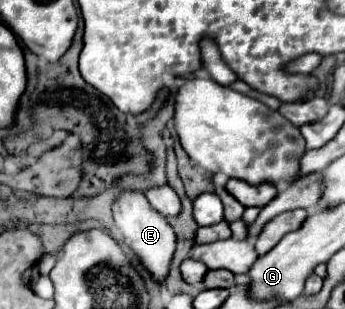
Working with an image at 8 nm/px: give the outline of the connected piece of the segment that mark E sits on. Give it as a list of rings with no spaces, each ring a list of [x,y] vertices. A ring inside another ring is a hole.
[[[125,190],[115,198],[113,218],[115,218],[115,224],[119,226],[121,234],[129,240],[131,250],[141,258],[141,262],[153,274],[153,278],[163,284],[163,280],[167,278],[167,272],[169,272],[173,252],[175,252],[175,232],[171,228],[171,224],[167,222],[167,218],[157,214],[157,210],[153,210],[153,206],[149,206],[149,200],[139,190]]]

